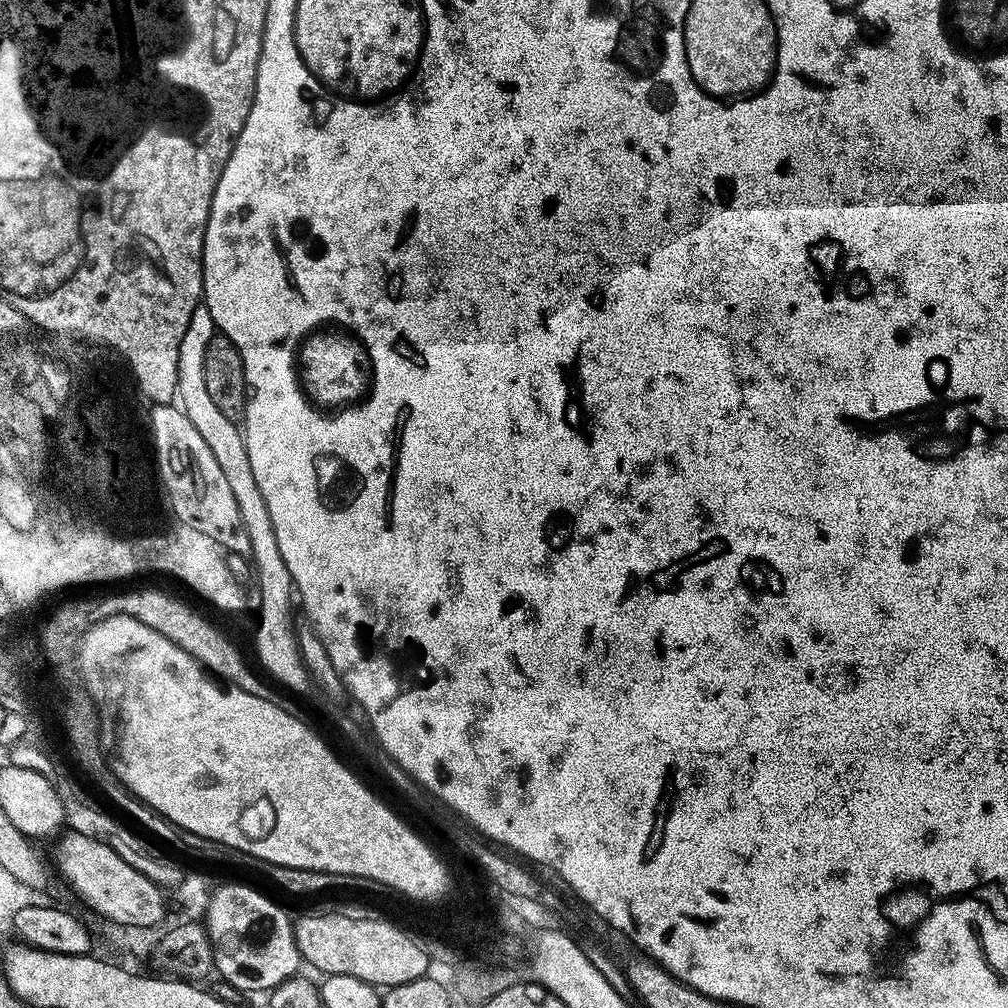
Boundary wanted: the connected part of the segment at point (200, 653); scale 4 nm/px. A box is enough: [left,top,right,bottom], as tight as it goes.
[106,590,275,699]

